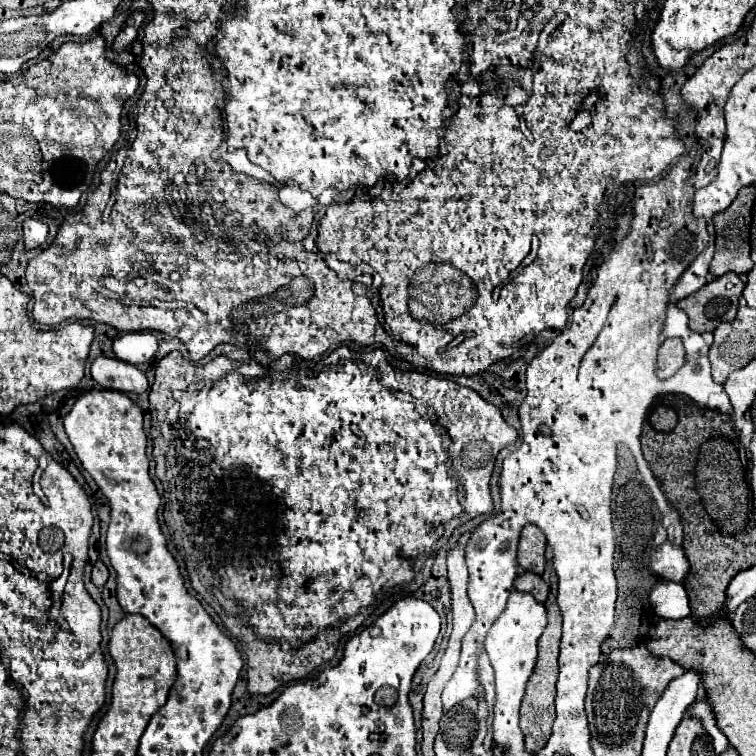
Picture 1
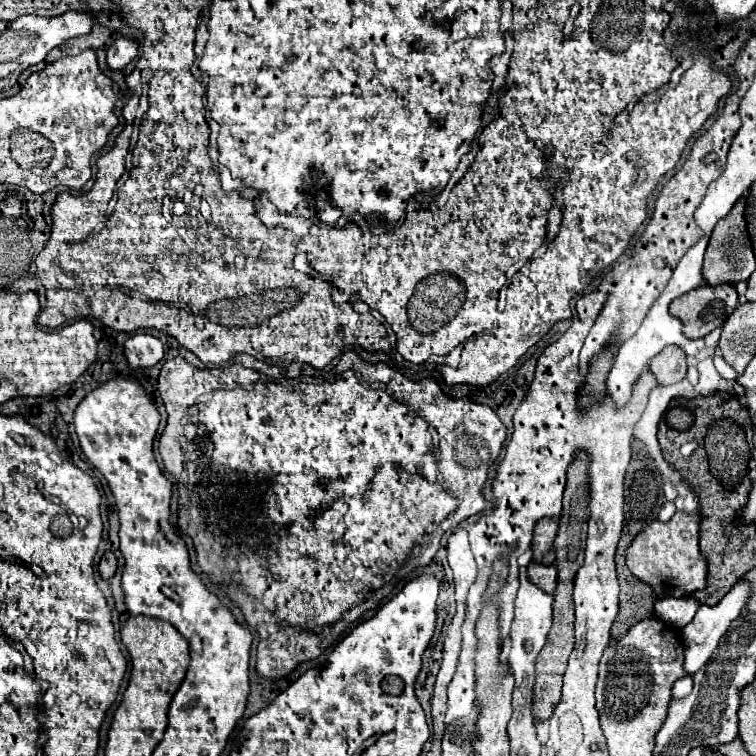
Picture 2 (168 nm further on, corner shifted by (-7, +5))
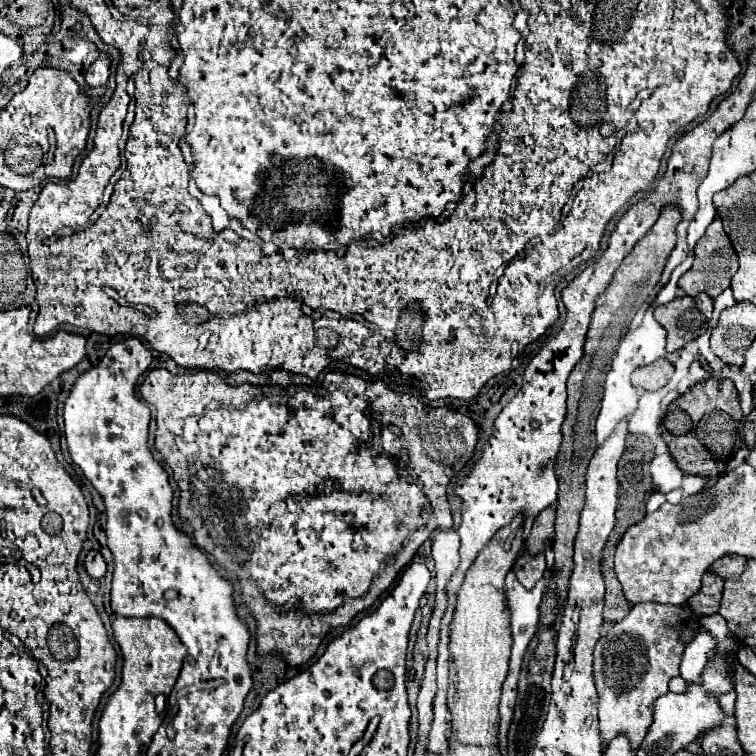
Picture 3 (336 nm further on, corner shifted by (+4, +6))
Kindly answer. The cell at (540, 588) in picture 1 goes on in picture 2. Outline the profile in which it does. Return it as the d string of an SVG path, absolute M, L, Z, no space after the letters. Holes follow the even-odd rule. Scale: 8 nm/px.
M533 560L527 566L527 576L543 592L547 592L547 594L555 592L555 586L557 586L557 568L553 564L539 564L539 562Z

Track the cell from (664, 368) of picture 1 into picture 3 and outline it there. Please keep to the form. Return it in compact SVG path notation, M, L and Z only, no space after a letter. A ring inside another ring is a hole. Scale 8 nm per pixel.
M660 357L652 365L638 367L632 373L632 385L642 387L646 391L656 391L664 387L672 375L674 375L674 365L666 357Z

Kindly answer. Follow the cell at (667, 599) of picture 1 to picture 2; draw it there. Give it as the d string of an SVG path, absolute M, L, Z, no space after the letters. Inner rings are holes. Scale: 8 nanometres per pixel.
M739 580L739 582L731 588L731 592L729 592L717 606L713 606L713 608L711 608L711 606L701 606L701 608L697 610L695 618L681 630L681 634L683 634L683 644L685 644L685 670L687 670L687 676L681 678L681 680L673 686L673 698L685 698L685 696L691 692L691 682L693 682L695 670L699 670L699 668L707 662L707 658L711 658L711 654L713 654L713 650L715 650L719 638L725 634L725 630L729 628L731 620L735 620L735 618L741 614L745 600L747 600L747 582Z

